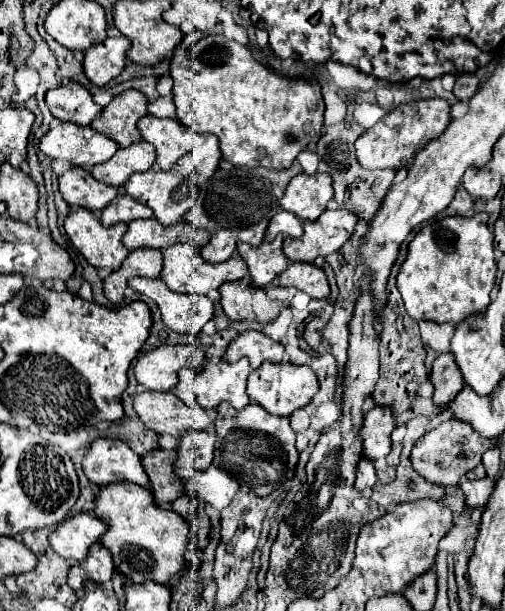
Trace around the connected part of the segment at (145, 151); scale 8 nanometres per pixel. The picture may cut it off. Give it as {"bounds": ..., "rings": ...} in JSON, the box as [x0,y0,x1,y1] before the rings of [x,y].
{"bounds":[92,141,156,187],"rings":[[[140,141],[140,143],[134,143],[130,147],[118,149],[110,161],[96,165],[92,169],[92,177],[100,183],[122,187],[122,183],[126,183],[126,179],[132,173],[152,169],[154,157],[156,157],[154,147],[146,141]]]}

